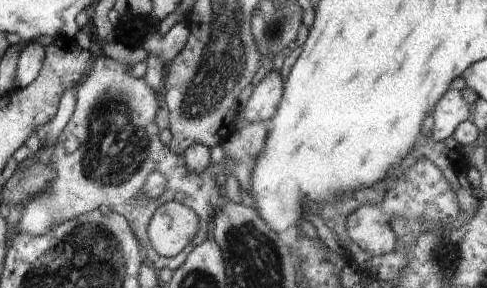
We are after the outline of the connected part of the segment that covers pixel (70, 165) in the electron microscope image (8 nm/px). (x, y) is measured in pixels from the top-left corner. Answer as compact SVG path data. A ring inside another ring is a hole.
M97 47L91 65L86 81L76 89L74 114L53 149L49 169L55 178L44 190L24 203L25 209L18 221L17 231L33 237L44 236L58 225L98 210L102 205L107 206L127 220L156 272L162 269L176 272L186 257L207 239L208 225L213 221L212 216L219 207L218 199L222 196L216 180L219 175L227 173L228 165L225 162L211 164L201 173L190 172L185 158L173 153L158 138L161 130L155 123L159 108L157 92L148 87L144 77L135 79L128 74L130 68L110 60ZM66 139L76 141L80 147L68 151ZM155 172L164 177L165 191L157 199L141 204L139 196L143 193L146 179ZM167 202L179 202L192 209L199 218L198 234L185 252L174 258L161 257L153 249L147 233L154 213Z

